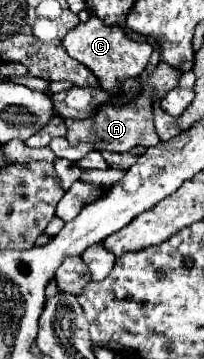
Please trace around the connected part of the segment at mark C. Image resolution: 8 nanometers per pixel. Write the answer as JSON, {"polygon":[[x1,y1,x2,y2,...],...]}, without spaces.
{"polygon":[[89,17,89,21,79,23,75,29,71,29,63,39,63,47,69,57,73,57,75,61,91,69,91,73,95,73,101,89,107,89,113,93,115,89,119,89,119,79,135,77,143,73,153,53,153,47,149,43,133,41,131,37,125,35,123,29,105,25,103,21,99,21,99,17]]}

